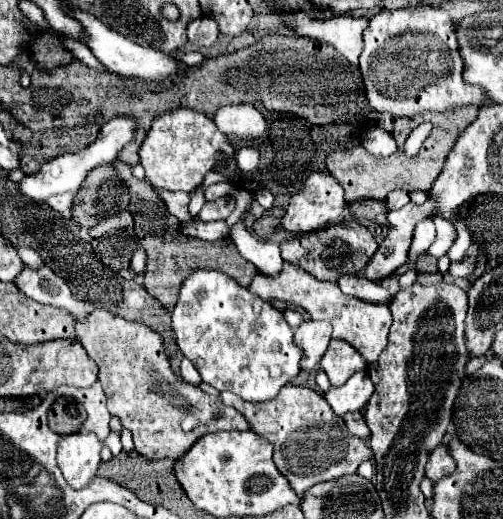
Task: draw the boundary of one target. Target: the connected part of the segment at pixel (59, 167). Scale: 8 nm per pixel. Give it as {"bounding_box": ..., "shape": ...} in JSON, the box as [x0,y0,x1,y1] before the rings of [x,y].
{"bounding_box":[18,114,138,204],"shape":[[[122,114],[122,116],[110,118],[110,120],[100,128],[100,134],[98,134],[98,138],[96,138],[94,144],[90,144],[88,148],[84,148],[84,150],[76,152],[76,154],[62,154],[62,156],[46,162],[46,164],[40,168],[40,172],[24,176],[24,180],[18,184],[22,196],[28,198],[28,200],[34,202],[34,204],[44,204],[44,202],[46,202],[50,196],[54,196],[54,194],[76,192],[76,190],[80,188],[82,180],[86,178],[86,174],[88,174],[92,168],[96,168],[96,166],[100,166],[100,164],[108,164],[108,162],[118,160],[118,152],[136,138],[136,130],[138,130],[138,126],[136,126],[136,118],[134,118],[134,116],[124,116],[124,114]]]}

